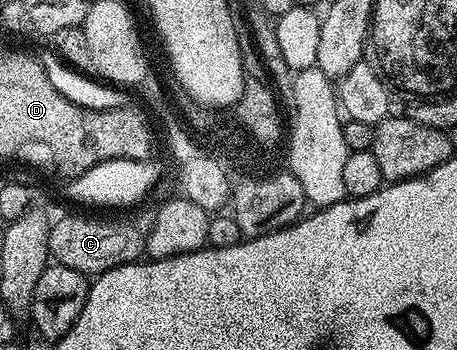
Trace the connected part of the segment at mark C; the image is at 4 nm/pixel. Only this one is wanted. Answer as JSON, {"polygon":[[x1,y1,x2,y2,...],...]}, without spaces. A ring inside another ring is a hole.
{"polygon":[[61,216,49,226,49,254,56,263,71,266,79,270,86,278,96,278,102,272,111,270,120,264,131,264,145,256,145,236,133,224,124,224,121,220,92,220,89,216]]}

